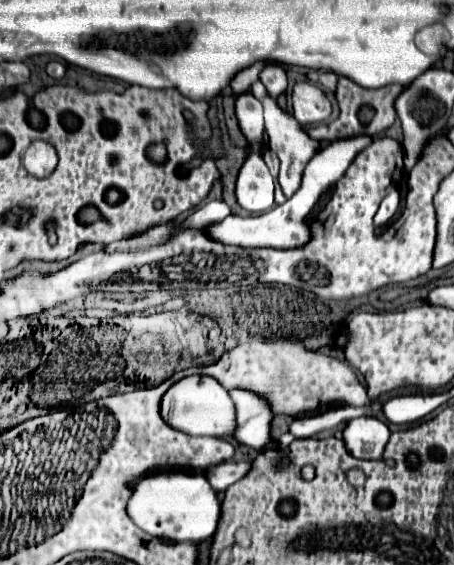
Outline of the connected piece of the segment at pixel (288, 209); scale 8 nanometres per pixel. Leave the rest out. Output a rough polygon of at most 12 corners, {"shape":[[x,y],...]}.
{"shape":[[328,143],[302,187],[262,215],[230,215],[208,235],[238,247],[294,249],[310,241],[306,217],[368,145]]}

